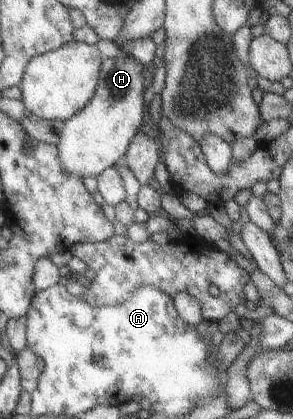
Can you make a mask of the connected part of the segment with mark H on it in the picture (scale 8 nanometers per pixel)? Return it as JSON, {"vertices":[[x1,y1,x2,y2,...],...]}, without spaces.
{"vertices":[[130,56,127,59,124,57,102,58,99,81,93,99,77,115,63,122,60,138,56,141,57,151,59,151,57,159,63,171,67,171,69,175,77,175,77,177,96,177,104,169,115,166,124,155,143,124,145,87,142,71,144,68,141,61]]}

